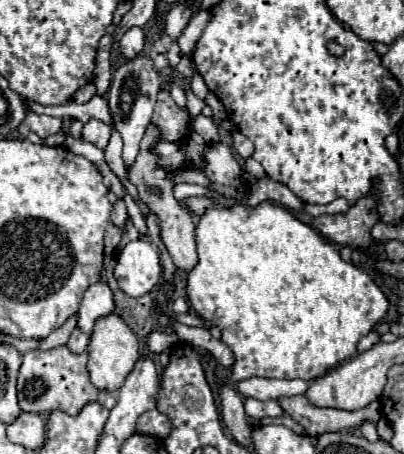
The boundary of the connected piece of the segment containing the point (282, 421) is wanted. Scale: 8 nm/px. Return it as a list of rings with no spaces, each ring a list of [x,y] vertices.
[[[282,415],[282,417],[276,417],[276,419],[270,419],[270,417],[266,417],[266,419],[262,419],[262,423],[264,425],[268,425],[268,423],[278,423],[278,425],[286,425],[286,427],[290,427],[292,431],[296,431],[296,433],[304,433],[304,427],[300,425],[300,423],[296,423],[292,417],[288,417],[288,415]]]

